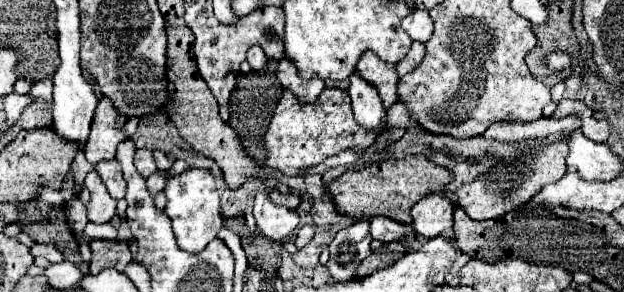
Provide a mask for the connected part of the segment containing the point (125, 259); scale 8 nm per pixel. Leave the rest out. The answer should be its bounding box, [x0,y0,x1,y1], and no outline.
[89,240,133,274]

